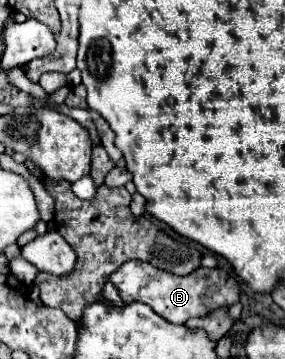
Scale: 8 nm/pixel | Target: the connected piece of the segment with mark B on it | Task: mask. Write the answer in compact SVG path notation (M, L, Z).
M126 261L122 267L118 267L110 281L118 287L122 301L144 301L150 305L160 317L164 317L170 323L186 323L190 317L204 317L216 309L230 307L238 303L240 299L240 287L238 283L222 269L196 269L190 275L178 277L174 273L168 273L164 269L158 269L146 261Z

